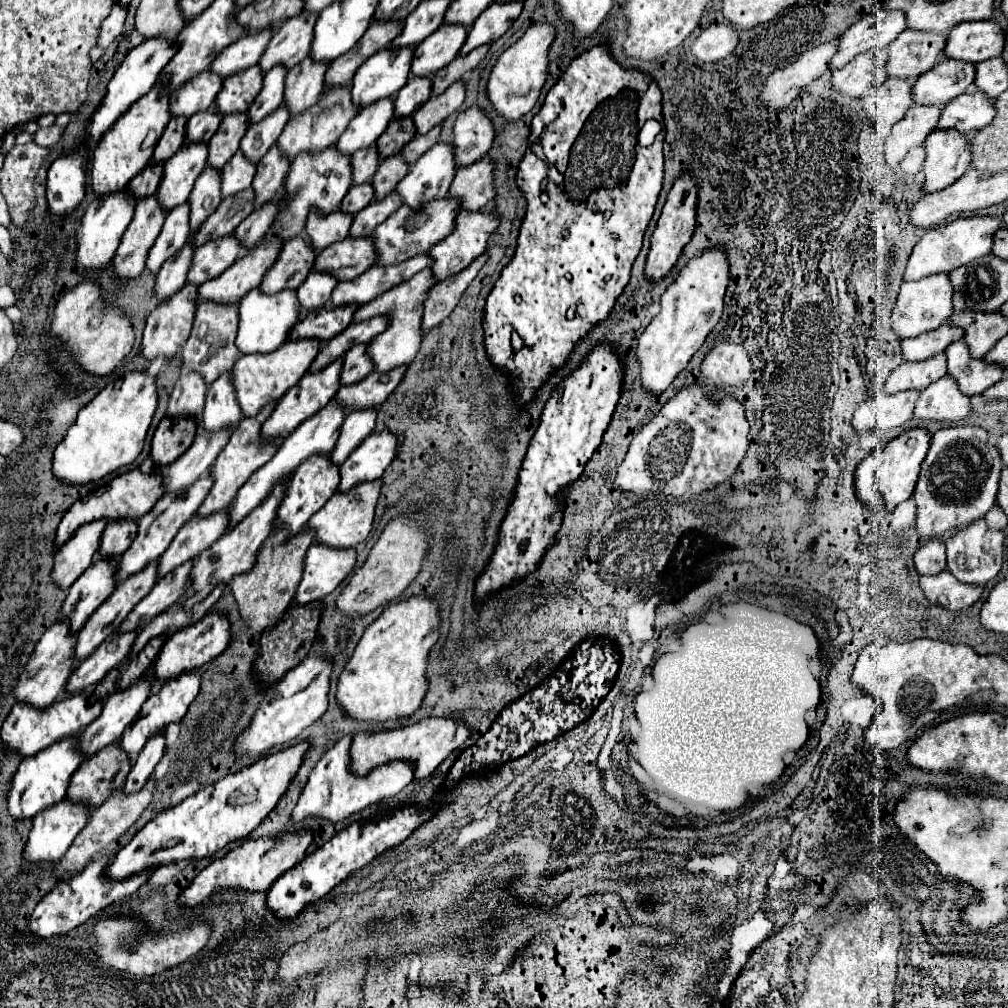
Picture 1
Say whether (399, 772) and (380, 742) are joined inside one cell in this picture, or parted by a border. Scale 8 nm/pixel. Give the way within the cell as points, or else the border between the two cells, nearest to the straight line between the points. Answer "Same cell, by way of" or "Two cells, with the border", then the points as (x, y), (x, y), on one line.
Two cells, with the border (352, 734), (350, 774), (356, 775), (358, 778), (365, 778), (369, 776), (369, 773), (385, 766), (387, 763), (409, 762), (413, 770), (414, 780)

